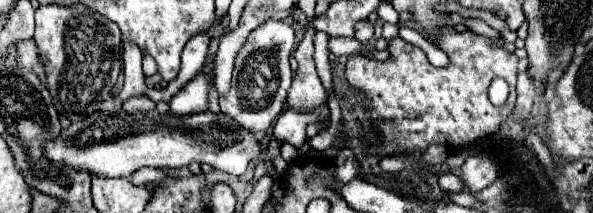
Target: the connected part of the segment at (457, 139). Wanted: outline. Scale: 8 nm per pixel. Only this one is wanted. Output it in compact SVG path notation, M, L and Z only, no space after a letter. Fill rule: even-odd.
M443 28L435 44L449 56L451 64L447 68L435 68L421 48L399 36L389 42L391 56L385 62L367 60L365 56L351 56L347 60L347 82L369 96L369 108L373 110L371 118L391 122L379 126L385 140L385 154L425 150L431 142L467 146L477 138L497 132L515 106L515 80L519 68L515 54L505 48L491 48L489 38L471 30L455 32ZM497 76L505 78L509 84L509 98L503 106L493 106L487 96L489 84Z

